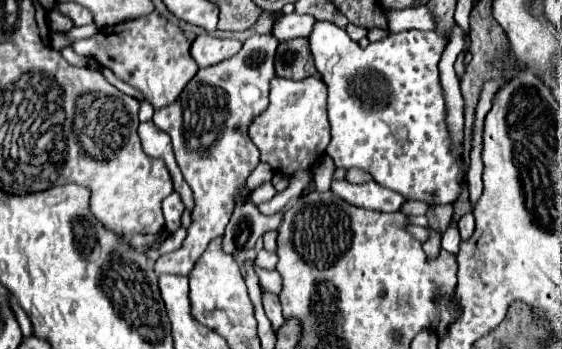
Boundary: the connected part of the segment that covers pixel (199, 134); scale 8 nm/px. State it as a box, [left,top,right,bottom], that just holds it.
[154,34,278,276]

